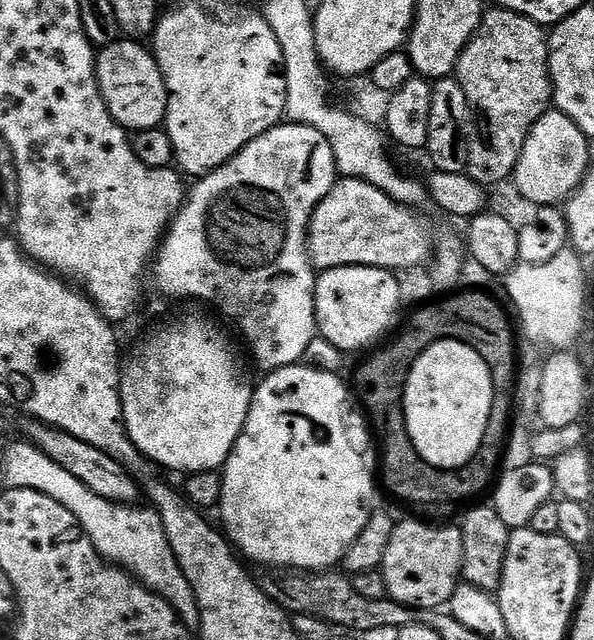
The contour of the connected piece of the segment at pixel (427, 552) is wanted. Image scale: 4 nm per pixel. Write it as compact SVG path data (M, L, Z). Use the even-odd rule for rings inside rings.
M418 520L395 523L380 569L389 599L415 610L438 610L449 605L462 574L461 527L433 528Z

